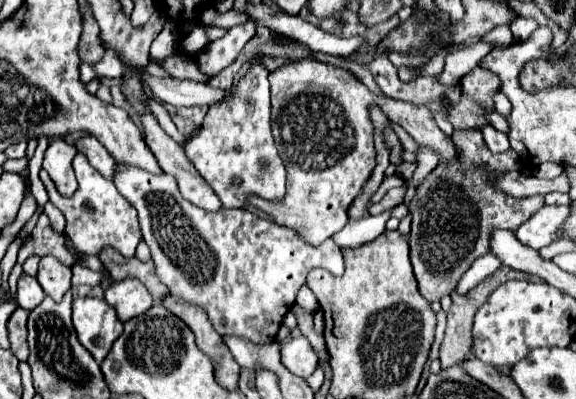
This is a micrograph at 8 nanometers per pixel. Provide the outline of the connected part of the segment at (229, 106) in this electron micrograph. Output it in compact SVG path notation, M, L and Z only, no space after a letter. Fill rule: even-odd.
M258 59L252 61L250 71L240 79L234 91L230 101L208 109L200 135L184 145L186 157L220 197L222 207L244 207L250 195L268 201L282 199L286 195L286 169L274 147L270 129L268 71L260 67ZM236 177L240 179L238 185L234 185Z

